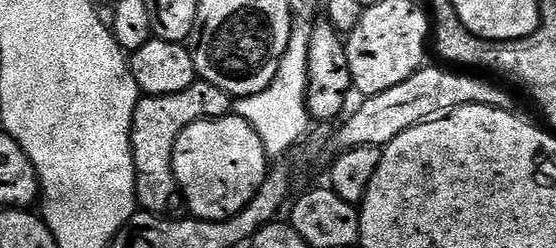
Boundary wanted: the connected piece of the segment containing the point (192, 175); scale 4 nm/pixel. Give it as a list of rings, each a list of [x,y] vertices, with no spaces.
[[[227,115],[224,117],[217,117],[211,121],[197,121],[188,127],[184,127],[184,131],[176,139],[176,147],[174,148],[174,178],[178,180],[178,187],[181,196],[186,196],[186,205],[191,214],[195,217],[202,217],[205,221],[227,221],[232,215],[236,215],[245,205],[250,202],[252,198],[258,193],[258,188],[261,187],[262,182],[266,180],[268,172],[268,158],[264,151],[264,143],[260,143],[260,135],[256,135],[256,131],[252,131],[252,127],[244,119]]]

